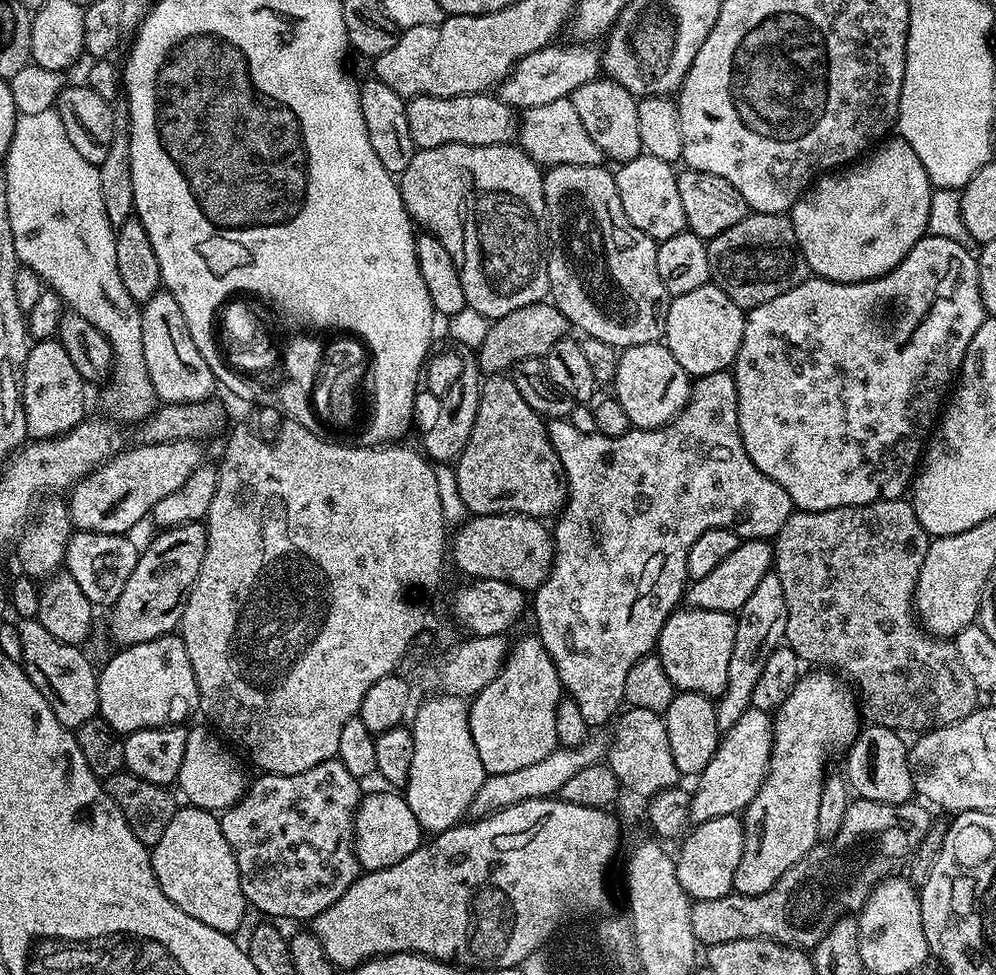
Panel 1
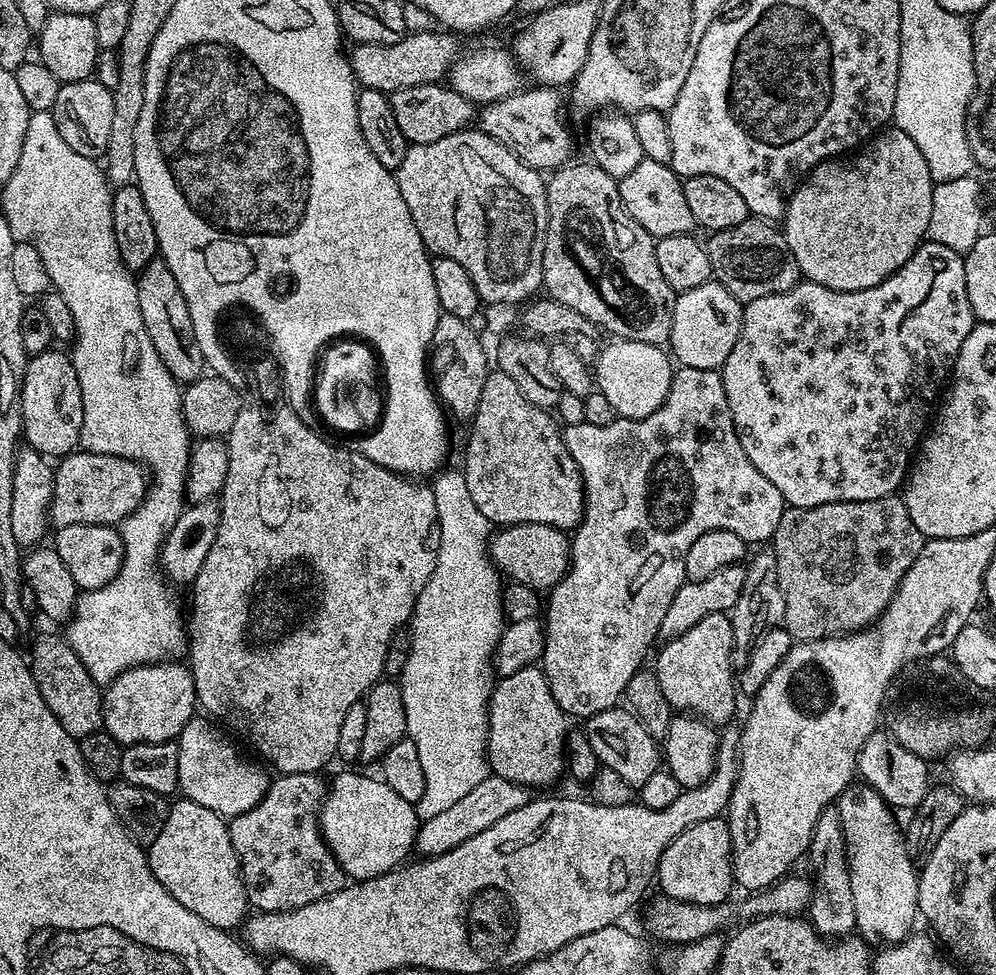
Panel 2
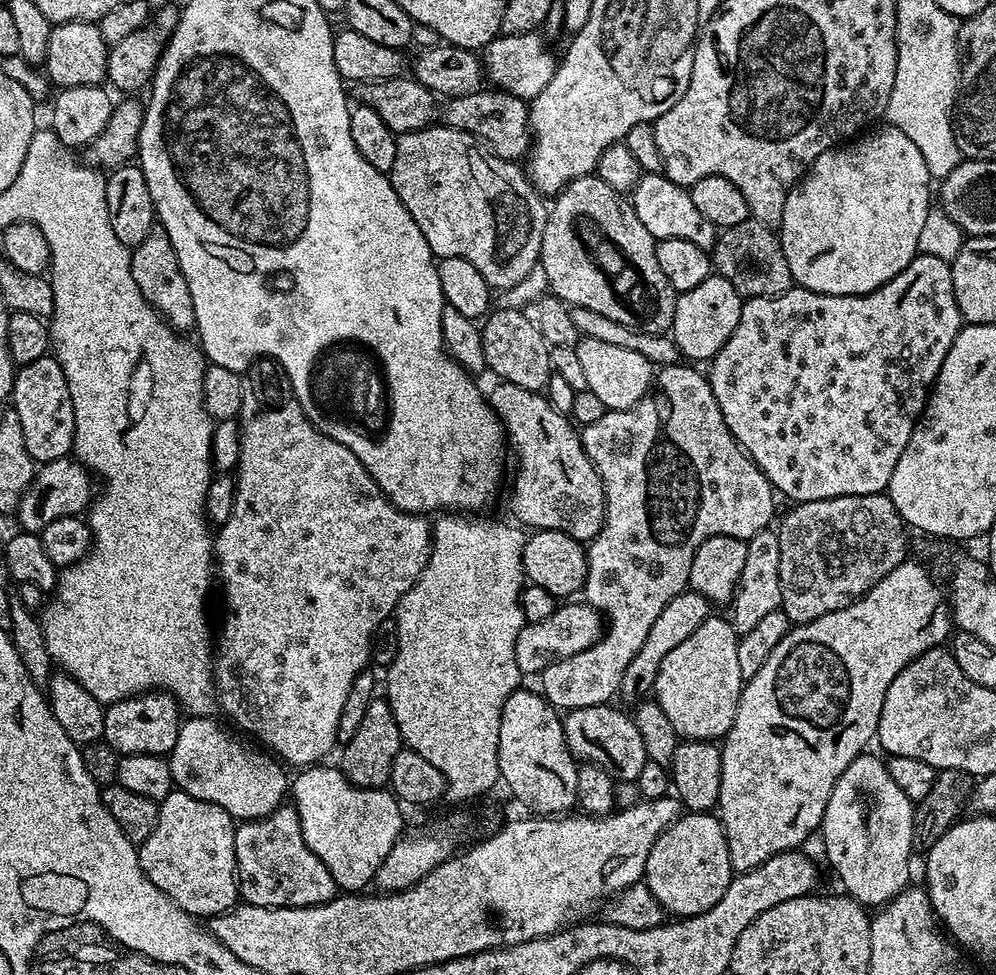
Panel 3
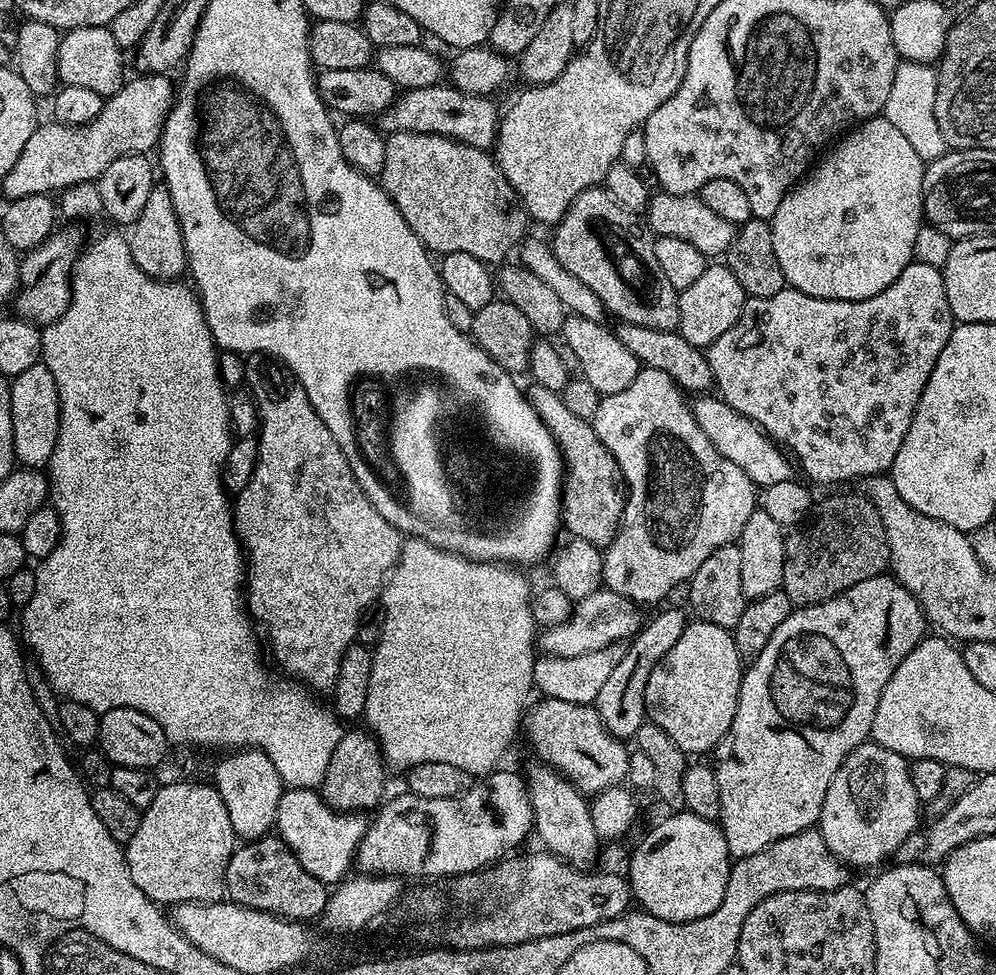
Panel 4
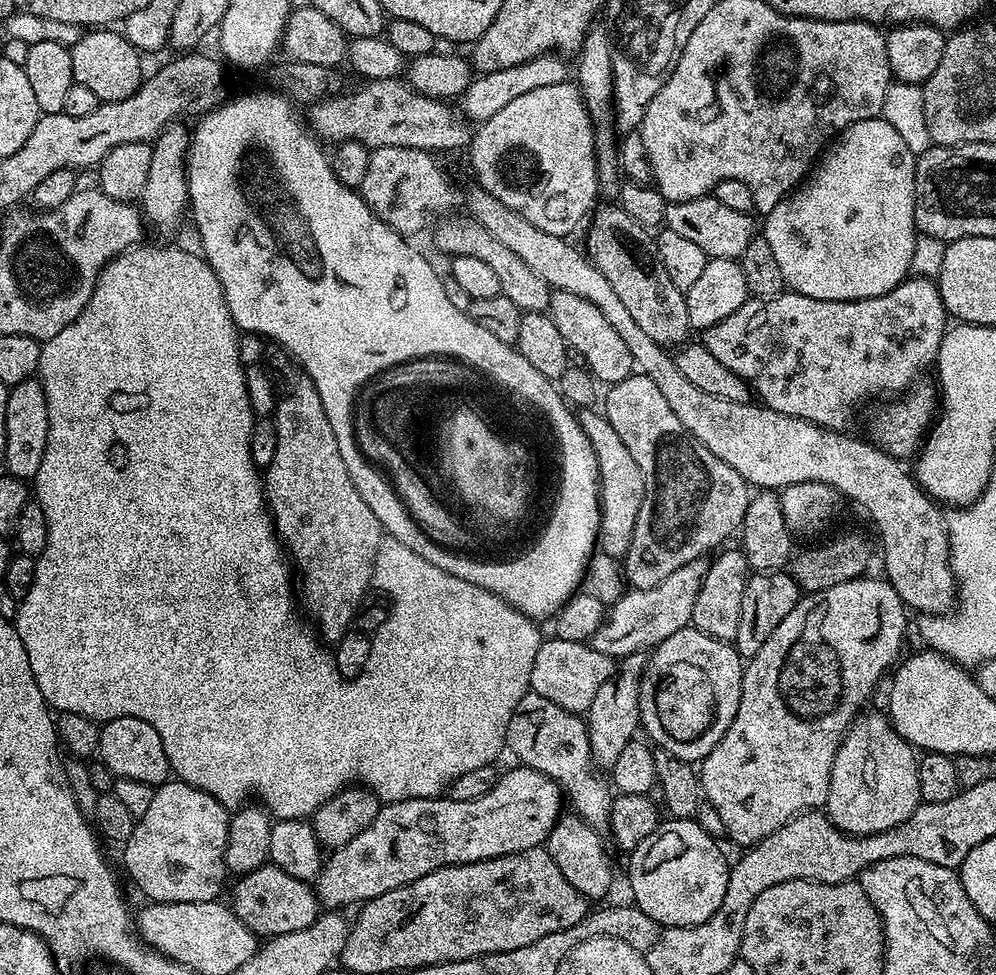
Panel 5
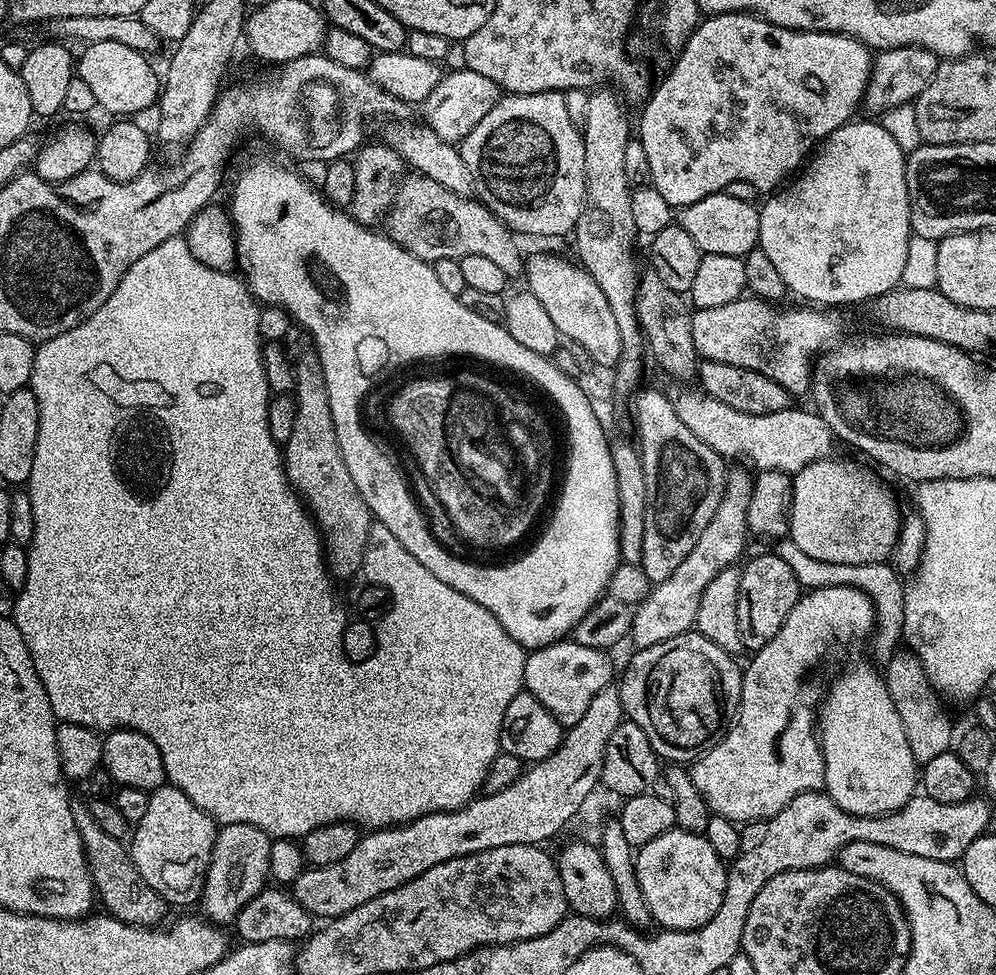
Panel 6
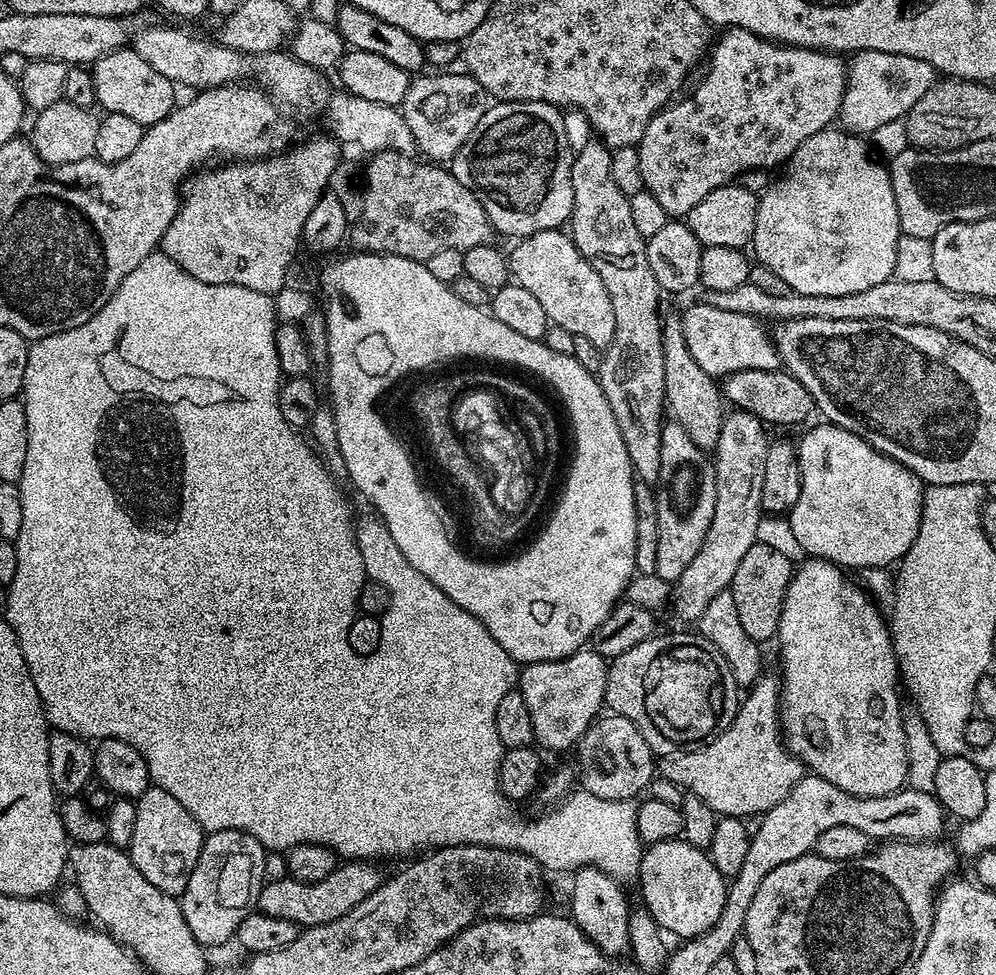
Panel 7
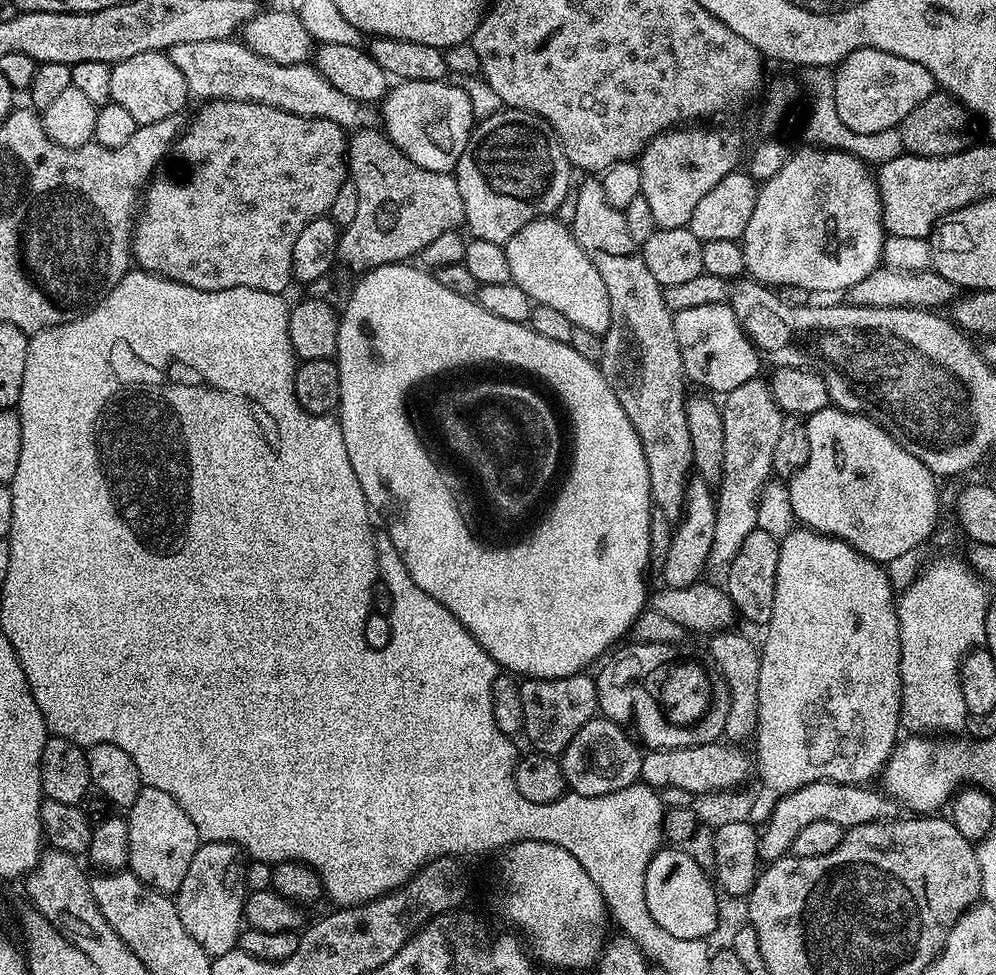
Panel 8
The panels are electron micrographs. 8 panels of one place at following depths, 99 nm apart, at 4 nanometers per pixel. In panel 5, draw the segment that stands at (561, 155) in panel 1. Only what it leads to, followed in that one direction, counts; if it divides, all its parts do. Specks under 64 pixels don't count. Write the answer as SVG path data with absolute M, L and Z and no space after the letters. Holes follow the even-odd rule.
M400 78L369 80L361 83L357 92L345 91L343 94L327 96L311 105L310 127L313 133L321 141L332 140L333 145L344 140L357 140L370 150L382 146L406 146L441 154L452 152L455 148L464 150L471 145L473 129L451 103L416 92L411 83L404 81L403 84L402 81Z

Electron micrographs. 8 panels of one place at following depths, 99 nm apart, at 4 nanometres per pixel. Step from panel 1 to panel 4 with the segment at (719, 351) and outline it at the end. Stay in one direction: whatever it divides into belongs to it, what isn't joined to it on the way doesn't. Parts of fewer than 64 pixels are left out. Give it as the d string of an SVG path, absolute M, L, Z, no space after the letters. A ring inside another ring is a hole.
M724 262L709 263L691 286L679 289L678 295L678 330L686 342L705 350L738 322L746 299L738 278Z

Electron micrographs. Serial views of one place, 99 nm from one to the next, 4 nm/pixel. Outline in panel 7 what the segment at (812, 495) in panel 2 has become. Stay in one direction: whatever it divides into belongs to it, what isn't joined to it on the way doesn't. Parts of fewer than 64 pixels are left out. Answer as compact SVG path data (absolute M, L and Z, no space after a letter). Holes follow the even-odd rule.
M700 302L693 308L688 308L680 320L682 334L686 334L686 346L690 349L690 354L698 361L698 366L706 370L706 374L723 378L741 372L742 370L766 370L767 372L777 371L781 367L780 355L776 352L776 346L773 337L763 328L755 316L746 314L734 314L734 310L718 310L718 306L710 306L706 302Z

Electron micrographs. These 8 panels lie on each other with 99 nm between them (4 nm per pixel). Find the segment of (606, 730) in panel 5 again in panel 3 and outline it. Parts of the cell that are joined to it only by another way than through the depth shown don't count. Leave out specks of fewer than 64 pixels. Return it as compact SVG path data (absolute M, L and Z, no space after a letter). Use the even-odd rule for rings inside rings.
M685 590L670 598L670 602L666 602L666 606L662 609L662 614L658 614L654 626L650 626L646 642L642 642L638 654L634 654L634 659L630 661L630 666L626 666L626 674L622 674L620 683L619 699L632 700L631 702L645 699L655 689L658 666L662 666L662 658L666 658L666 654L674 650L674 646L686 642L686 638L690 638L690 634L694 634L694 630L698 630L698 626L702 626L702 622L706 622L709 615L708 600L697 592Z

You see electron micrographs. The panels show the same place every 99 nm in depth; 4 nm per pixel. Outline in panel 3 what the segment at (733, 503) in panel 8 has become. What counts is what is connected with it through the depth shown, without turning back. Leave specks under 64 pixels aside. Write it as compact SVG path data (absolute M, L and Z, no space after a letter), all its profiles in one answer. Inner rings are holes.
M576 602L561 603L554 608L548 618L540 622L525 623L524 629L518 634L518 642L514 642L514 662L518 662L518 670L525 677L535 677L544 672L546 666L550 666L555 660L582 654L582 650L600 641L606 628L600 613L587 602L572 603Z

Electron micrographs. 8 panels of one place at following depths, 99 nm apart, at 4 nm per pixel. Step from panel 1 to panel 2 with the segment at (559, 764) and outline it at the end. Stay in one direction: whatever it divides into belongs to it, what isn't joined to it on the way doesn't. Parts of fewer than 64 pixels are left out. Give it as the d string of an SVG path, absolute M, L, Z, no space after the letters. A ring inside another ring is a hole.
M495 774L488 775L470 794L465 794L454 806L442 810L442 814L434 814L434 818L423 821L419 832L416 833L415 851L421 857L427 858L444 854L446 850L454 850L454 846L462 846L466 838L474 838L474 834L482 834L482 830L494 826L498 818L506 818L506 814L514 814L514 810L522 810L533 800L534 796L522 784L515 784L506 778Z

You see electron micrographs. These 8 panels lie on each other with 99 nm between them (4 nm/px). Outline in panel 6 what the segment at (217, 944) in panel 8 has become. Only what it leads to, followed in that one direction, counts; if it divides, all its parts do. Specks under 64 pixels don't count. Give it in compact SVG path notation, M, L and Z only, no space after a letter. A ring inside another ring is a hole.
M249 823L223 825L216 834L210 866L201 889L200 907L205 919L221 926L233 923L242 906L256 896L269 879L271 837Z

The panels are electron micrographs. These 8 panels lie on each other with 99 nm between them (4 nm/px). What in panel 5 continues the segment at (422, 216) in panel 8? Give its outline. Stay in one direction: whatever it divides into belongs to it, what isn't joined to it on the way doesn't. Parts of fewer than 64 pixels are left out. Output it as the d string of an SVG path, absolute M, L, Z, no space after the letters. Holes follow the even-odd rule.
M452 218L441 219L435 225L435 228L437 227L436 244L445 252L445 257L469 256L486 262L494 270L495 276L498 277L500 295L508 296L510 302L514 302L514 306L520 308L521 313L547 313L552 292L548 284L542 282L542 278L538 278L538 274L534 274L534 270L530 270L530 266L526 266L526 262L522 262L522 258L518 258L518 254L514 254L502 242L498 242L498 238L494 238L494 234L490 234L490 230L486 230L477 220L471 218L448 219Z

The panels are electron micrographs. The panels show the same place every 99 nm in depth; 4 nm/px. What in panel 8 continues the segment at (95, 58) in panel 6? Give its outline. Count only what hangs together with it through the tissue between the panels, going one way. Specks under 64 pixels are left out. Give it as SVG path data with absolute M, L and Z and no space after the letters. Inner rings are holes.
M167 52L134 54L134 58L126 58L112 65L110 94L112 103L123 106L138 126L179 116L185 111L183 108L187 106L188 100L190 101L186 78L182 78L182 70L178 70L178 66L170 62Z

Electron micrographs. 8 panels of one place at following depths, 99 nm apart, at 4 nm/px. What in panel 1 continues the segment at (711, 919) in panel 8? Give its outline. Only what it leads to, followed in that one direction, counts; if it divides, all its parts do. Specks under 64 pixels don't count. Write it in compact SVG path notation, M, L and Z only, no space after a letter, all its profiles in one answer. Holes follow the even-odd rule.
M739 815L710 818L710 822L695 825L683 837L680 846L680 853L674 856L676 873L688 897L693 901L709 900L733 891L734 870L738 870L738 862L742 862L744 849L744 821Z

